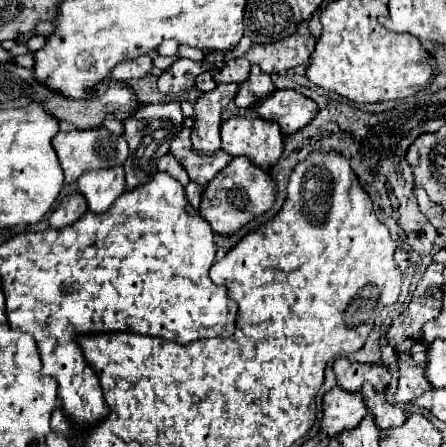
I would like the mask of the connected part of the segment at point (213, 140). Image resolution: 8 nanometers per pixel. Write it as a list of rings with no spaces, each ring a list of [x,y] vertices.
[[[220,84],[210,92],[200,94],[194,102],[194,128],[192,128],[192,148],[202,152],[202,156],[212,156],[220,152],[220,124],[222,108],[236,96],[238,84]]]

